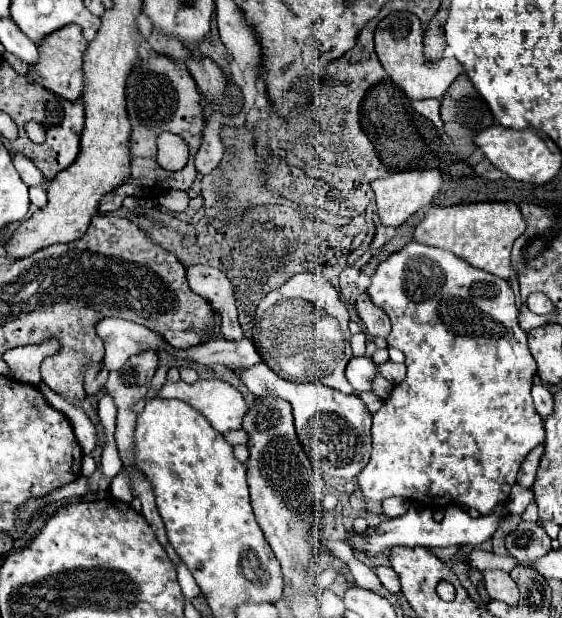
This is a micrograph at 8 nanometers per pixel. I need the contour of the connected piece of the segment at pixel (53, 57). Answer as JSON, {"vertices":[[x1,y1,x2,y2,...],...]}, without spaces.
{"vertices":[[74,24,64,26,64,28,56,30,54,34,50,34,50,38,44,38,44,42,38,46,40,62,36,66,30,66,30,74,46,90,50,90,50,92,54,92,70,102,76,102,76,100,80,100,80,96,84,92,82,58,84,58,86,46,88,46,88,42,84,40,80,26,74,26]]}

